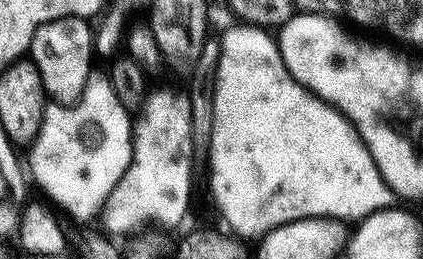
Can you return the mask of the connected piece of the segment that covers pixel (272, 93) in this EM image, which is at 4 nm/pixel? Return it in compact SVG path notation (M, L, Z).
M234 23L234 26L231 27L230 30L227 31L226 34L221 34L220 40L221 45L219 47L219 63L218 63L218 70L215 73L215 87L214 87L214 122L212 123L211 127L211 135L208 140L208 147L210 147L210 191L214 195L215 201L218 203L218 209L222 212L222 217L226 220L226 225L231 234L237 235L239 238L242 237L254 237L253 239L261 238L262 234L267 233L268 231L274 229L275 225L287 225L288 223L292 223L293 221L303 221L306 217L316 217L319 219L329 219L332 221L340 221L343 223L357 223L362 220L362 218L367 217L369 213L375 213L377 209L388 209L391 208L395 204L394 199L396 200L396 193L390 187L390 183L385 181L381 174L379 174L374 167L374 159L370 152L368 151L368 147L366 144L362 142L360 139L360 135L354 129L354 124L352 124L347 117L343 117L341 113L338 112L337 109L334 108L333 105L329 105L328 102L322 101L318 96L312 96L309 89L305 89L304 86L300 84L292 76L292 74L288 71L288 67L284 63L284 59L280 55L280 51L278 50L278 42L275 40L273 36L270 37L265 28L262 27L255 27L253 25L247 25L245 23Z

